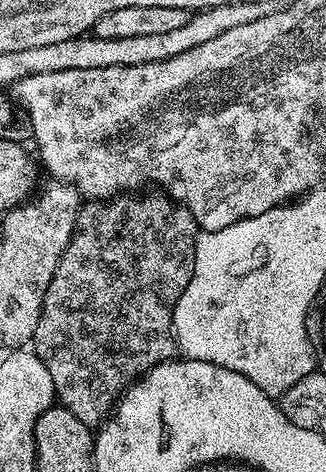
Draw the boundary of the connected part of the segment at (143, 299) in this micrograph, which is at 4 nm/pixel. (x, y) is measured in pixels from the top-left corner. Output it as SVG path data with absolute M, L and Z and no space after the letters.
M137 190L132 194L110 196L108 200L89 200L82 203L81 209L77 211L73 236L59 258L57 269L51 278L51 286L47 286L41 317L31 341L31 351L41 359L43 366L47 366L47 370L51 370L51 382L60 407L71 410L71 414L75 414L75 418L82 420L88 428L96 429L104 425L117 401L124 396L126 388L134 380L150 372L156 364L164 364L178 355L177 339L173 336L173 311L179 302L179 294L183 294L187 282L191 282L193 277L198 235L199 229L193 212L160 190Z

